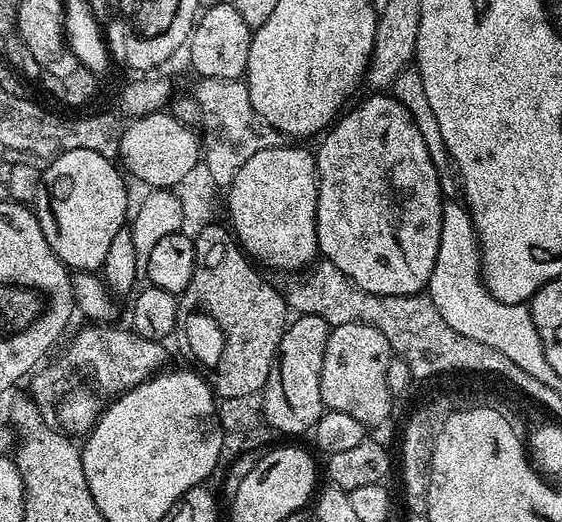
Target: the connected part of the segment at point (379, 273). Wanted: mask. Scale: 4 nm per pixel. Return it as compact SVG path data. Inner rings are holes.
M370 94L367 100L362 100L350 113L339 115L335 119L332 127L321 137L322 145L316 148L316 163L318 165L318 205L316 206L316 234L318 235L318 251L325 259L331 260L332 263L340 269L342 273L348 277L356 286L360 286L360 290L368 290L368 294L380 294L381 296L416 296L419 295L427 287L429 279L432 276L432 270L436 263L436 254L440 245L441 230L441 212L444 197L442 195L441 184L438 181L436 166L432 164L432 158L429 157L428 149L424 144L424 139L420 136L420 131L416 128L416 122L413 121L412 114L399 102L393 94Z

